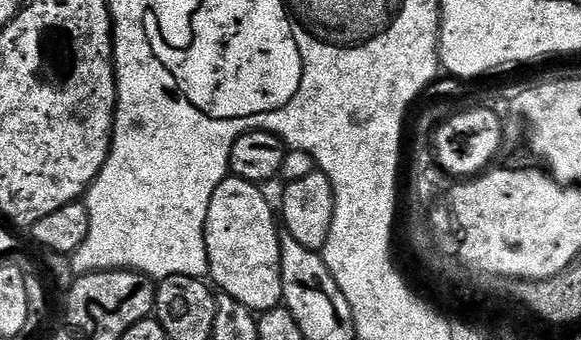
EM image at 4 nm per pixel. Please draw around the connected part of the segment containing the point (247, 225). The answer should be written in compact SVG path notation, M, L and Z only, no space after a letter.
M225 178L215 189L211 205L207 209L205 222L205 248L209 262L208 278L218 292L229 295L235 301L247 305L254 313L270 311L273 307L282 306L283 281L281 280L281 236L279 219L275 207L269 204L262 188L256 183L242 179Z

